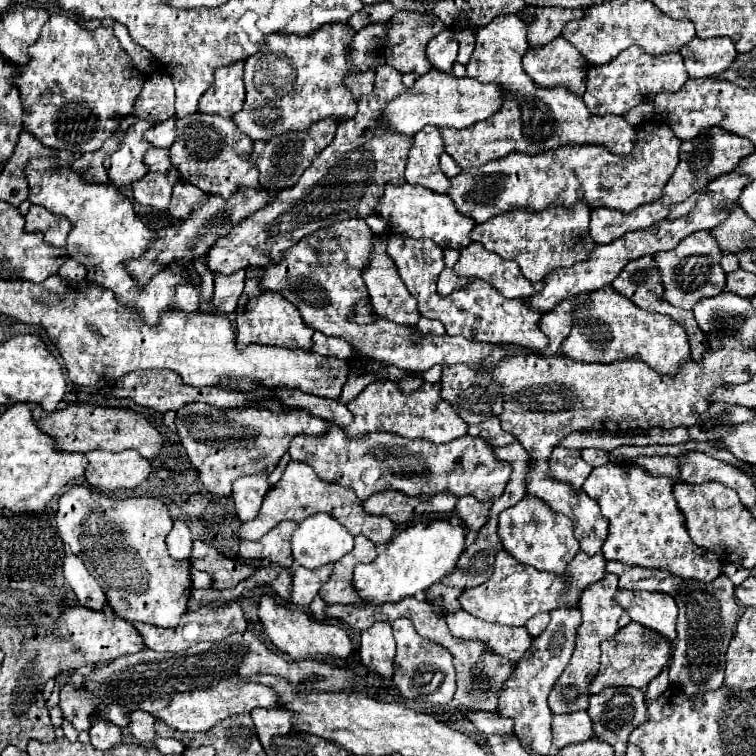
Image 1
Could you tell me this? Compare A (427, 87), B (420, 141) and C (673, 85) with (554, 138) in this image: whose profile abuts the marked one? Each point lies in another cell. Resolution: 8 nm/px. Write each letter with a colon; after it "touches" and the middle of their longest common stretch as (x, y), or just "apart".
A: touches (490, 115)
B: touches (442, 139)
C: touches (598, 115)

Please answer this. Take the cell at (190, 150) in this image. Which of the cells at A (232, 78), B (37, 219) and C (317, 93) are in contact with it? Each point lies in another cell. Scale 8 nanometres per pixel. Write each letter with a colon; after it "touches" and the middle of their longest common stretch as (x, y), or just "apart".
A: touches (214, 114)
B: apart
C: touches (241, 131)

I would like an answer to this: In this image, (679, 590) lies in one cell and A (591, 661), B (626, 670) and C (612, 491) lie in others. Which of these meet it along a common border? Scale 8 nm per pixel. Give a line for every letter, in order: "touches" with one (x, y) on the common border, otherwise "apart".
A: touches (615, 575)
B: touches (671, 654)
C: touches (665, 571)

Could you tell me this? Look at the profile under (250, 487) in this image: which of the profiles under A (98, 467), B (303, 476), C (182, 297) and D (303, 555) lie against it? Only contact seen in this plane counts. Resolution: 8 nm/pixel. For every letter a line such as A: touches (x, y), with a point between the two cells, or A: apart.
A: apart
B: touches (259, 508)
C: apart
D: apart

